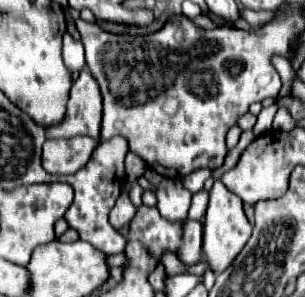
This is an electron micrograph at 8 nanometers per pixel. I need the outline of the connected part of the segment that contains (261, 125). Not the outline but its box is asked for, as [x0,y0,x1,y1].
[255,102,278,136]

